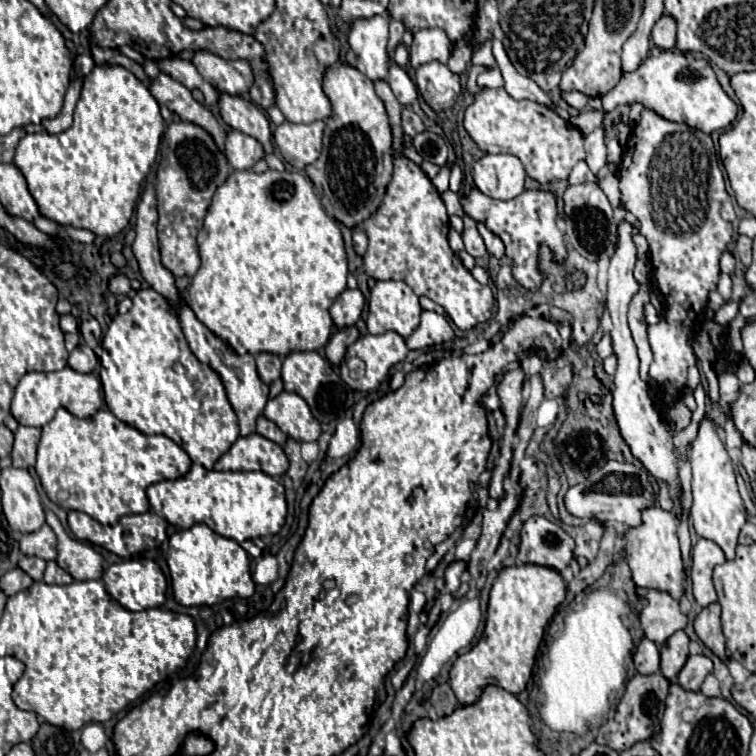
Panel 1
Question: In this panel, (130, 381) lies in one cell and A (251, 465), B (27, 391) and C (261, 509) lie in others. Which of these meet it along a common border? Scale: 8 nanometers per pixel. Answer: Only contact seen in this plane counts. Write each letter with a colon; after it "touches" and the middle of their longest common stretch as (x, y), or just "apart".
A: touches (225, 452)
B: touches (101, 389)
C: touches (202, 465)

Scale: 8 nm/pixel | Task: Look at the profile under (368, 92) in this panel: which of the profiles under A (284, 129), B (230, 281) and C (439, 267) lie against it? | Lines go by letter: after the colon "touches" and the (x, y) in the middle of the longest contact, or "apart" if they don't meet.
A: touches (321, 147)
B: touches (320, 198)
C: touches (383, 194)

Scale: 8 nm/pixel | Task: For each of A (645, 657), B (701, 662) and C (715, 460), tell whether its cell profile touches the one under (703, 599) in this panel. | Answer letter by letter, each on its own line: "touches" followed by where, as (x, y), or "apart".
A: apart
B: apart
C: touches (717, 545)

